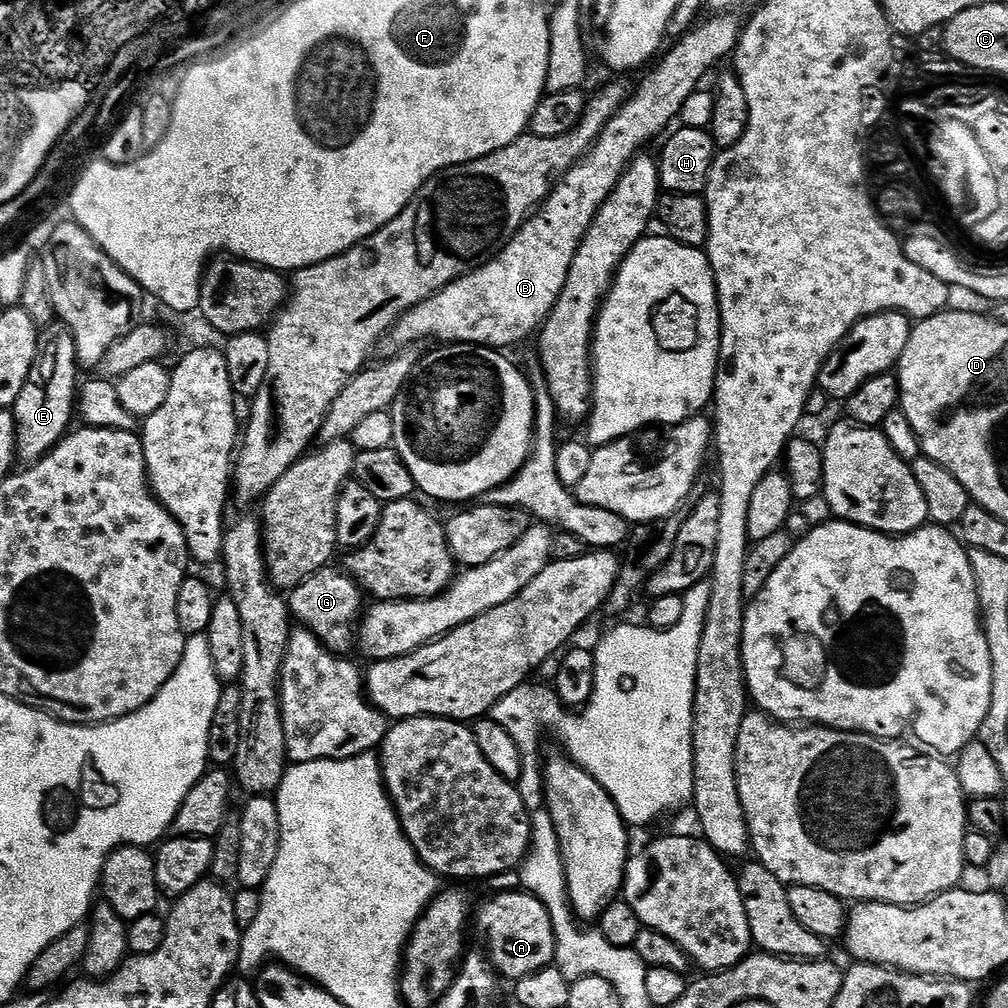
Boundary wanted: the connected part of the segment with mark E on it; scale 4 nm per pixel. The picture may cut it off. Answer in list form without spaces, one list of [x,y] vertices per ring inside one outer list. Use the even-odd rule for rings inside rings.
[[[53,322],[39,333],[40,348],[36,351],[34,366],[30,366],[30,374],[26,378],[26,386],[22,386],[22,394],[18,394],[16,403],[10,411],[16,420],[15,459],[24,460],[25,465],[35,464],[49,452],[62,437],[68,435],[72,424],[72,412],[78,408],[78,381],[76,382],[76,343],[66,325]]]

